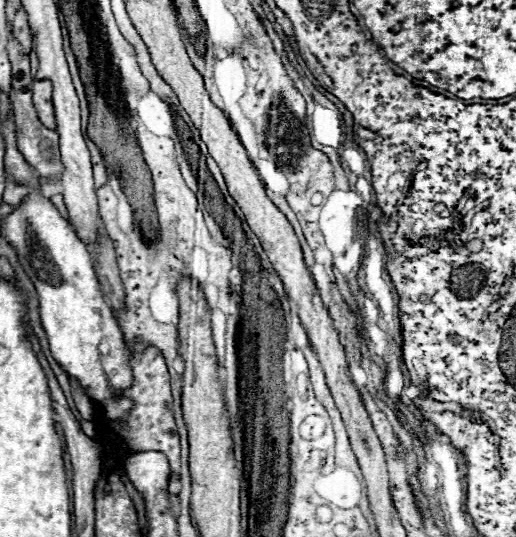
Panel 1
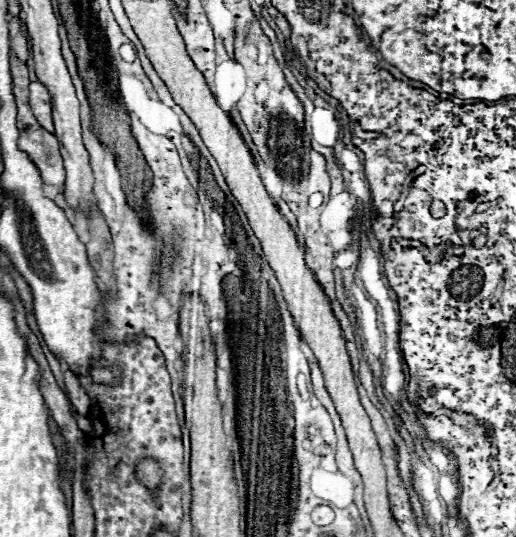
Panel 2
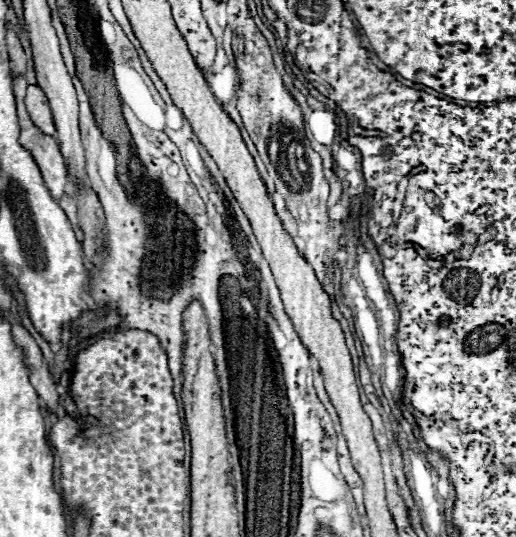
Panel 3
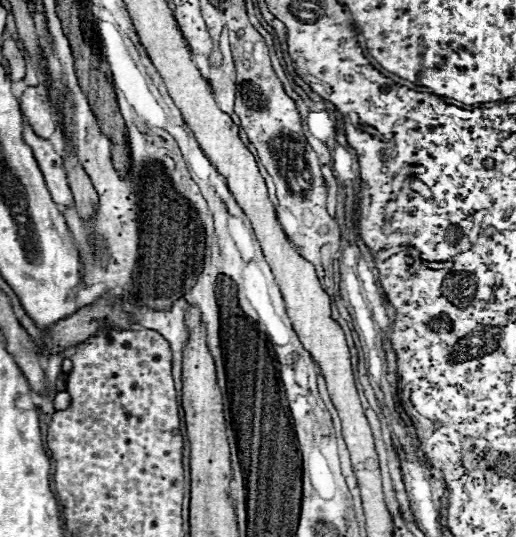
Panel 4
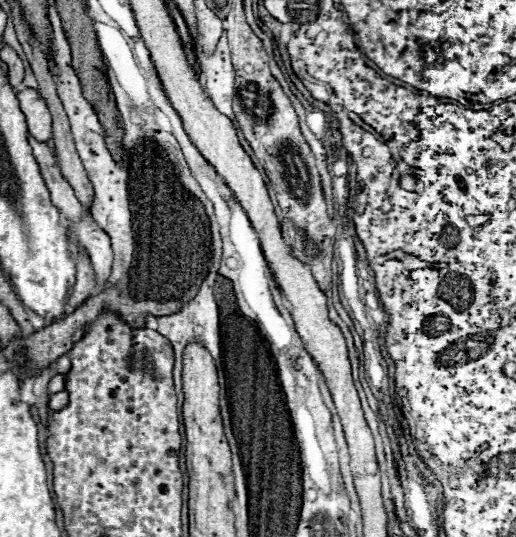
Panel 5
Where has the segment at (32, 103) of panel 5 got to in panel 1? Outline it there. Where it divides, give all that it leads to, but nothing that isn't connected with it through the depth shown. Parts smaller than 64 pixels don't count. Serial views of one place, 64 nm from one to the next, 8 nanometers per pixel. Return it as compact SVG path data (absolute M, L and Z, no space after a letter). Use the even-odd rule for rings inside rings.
M36 80L32 84L32 100L34 100L34 108L38 112L40 122L46 128L56 130L54 106L52 106L52 84L48 80Z

